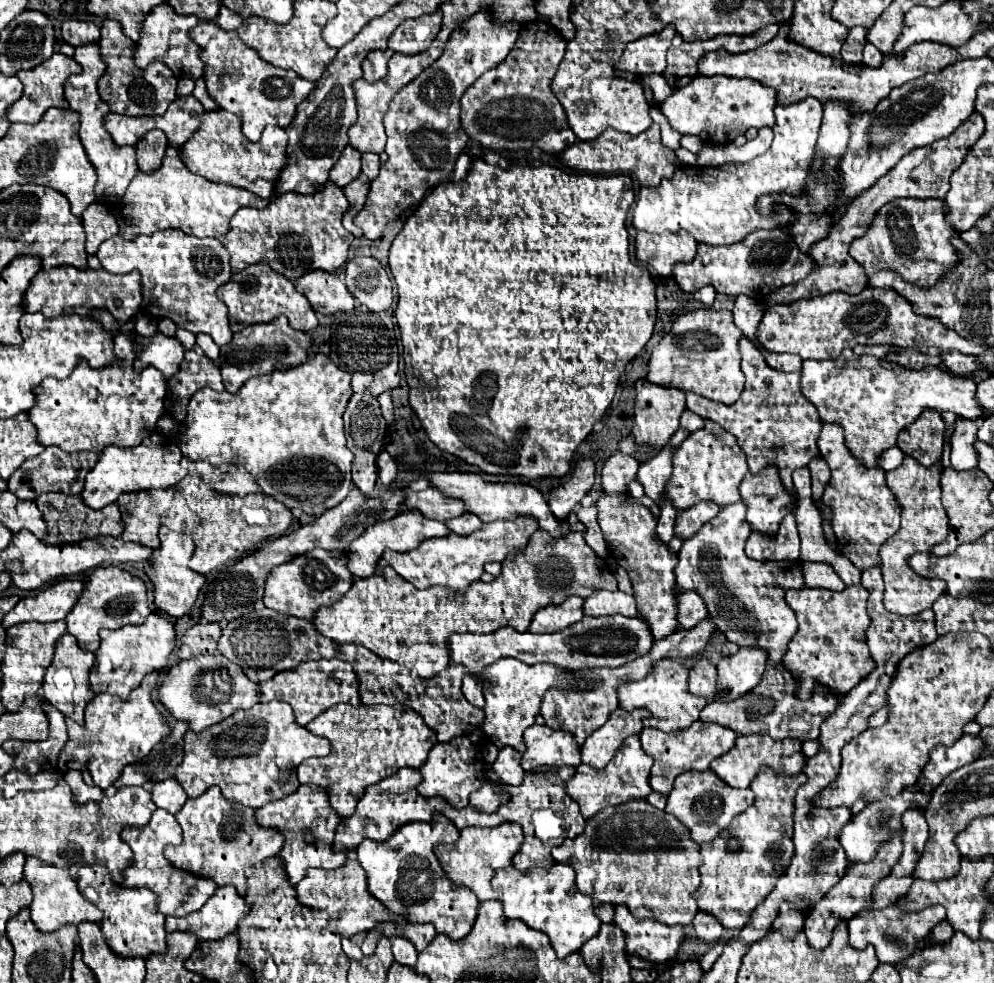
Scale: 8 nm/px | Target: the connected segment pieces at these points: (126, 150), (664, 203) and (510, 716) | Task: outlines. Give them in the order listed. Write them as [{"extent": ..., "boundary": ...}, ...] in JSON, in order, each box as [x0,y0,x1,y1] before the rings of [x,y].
[{"extent":[64,44,136,206],"boundary":[[[86,44],[84,48],[76,48],[74,60],[82,66],[80,74],[74,74],[64,84],[64,98],[68,100],[70,110],[78,112],[80,116],[80,140],[86,150],[88,160],[92,162],[98,180],[96,180],[96,200],[106,206],[118,206],[128,184],[132,182],[132,176],[136,176],[136,154],[132,146],[116,146],[110,140],[110,134],[102,128],[102,120],[108,114],[106,104],[102,104],[98,96],[98,78],[106,70],[106,64],[102,64],[102,58],[98,56],[98,44]]]},{"extent":[632,98,822,244],"boundary":[[[806,98],[794,104],[778,104],[776,112],[776,126],[774,126],[774,142],[770,150],[746,164],[726,164],[726,168],[678,168],[672,180],[662,180],[660,186],[642,186],[638,192],[636,202],[636,218],[632,218],[632,226],[636,230],[654,232],[660,234],[662,230],[668,232],[688,232],[696,242],[702,244],[734,244],[738,240],[744,240],[754,230],[770,230],[770,228],[784,228],[792,224],[794,212],[790,208],[778,204],[778,212],[770,216],[762,216],[754,206],[758,202],[760,194],[772,194],[772,192],[786,192],[786,194],[802,194],[804,182],[808,176],[808,166],[814,158],[816,138],[822,122],[822,104],[814,98]]]},{"extent":[482,658,594,752],"boundary":[[[502,658],[496,660],[494,664],[490,664],[482,676],[482,690],[484,690],[484,698],[486,698],[486,706],[484,706],[484,732],[488,736],[490,742],[494,742],[498,748],[504,746],[512,746],[518,752],[526,750],[524,744],[524,730],[528,726],[534,724],[534,718],[540,714],[540,702],[546,690],[592,690],[594,684],[586,682],[586,680],[576,680],[570,672],[554,666],[554,664],[536,664],[536,666],[528,666],[522,664],[520,660],[514,658]]]}]

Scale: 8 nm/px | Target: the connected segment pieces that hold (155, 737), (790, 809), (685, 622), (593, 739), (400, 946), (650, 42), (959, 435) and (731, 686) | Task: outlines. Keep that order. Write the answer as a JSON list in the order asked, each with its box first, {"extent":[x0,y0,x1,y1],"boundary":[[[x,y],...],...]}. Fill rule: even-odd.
[{"extent":[58,672,170,790],"boundary":[[[152,672],[142,680],[138,690],[130,694],[128,702],[118,700],[118,696],[110,694],[100,694],[96,696],[84,712],[84,726],[78,726],[74,720],[66,720],[68,728],[68,744],[64,746],[60,758],[58,758],[58,770],[68,772],[70,768],[74,770],[88,770],[92,776],[92,782],[106,790],[118,776],[122,774],[124,766],[138,762],[144,758],[162,738],[170,734],[170,728],[160,722],[160,714],[150,700],[152,690],[156,688],[158,682],[158,672]]]},{"extent":[694,766,806,928],"boundary":[[[762,766],[758,776],[750,782],[750,790],[754,792],[754,804],[738,814],[732,824],[720,832],[712,842],[700,844],[700,854],[704,864],[700,866],[702,884],[694,892],[697,906],[708,912],[723,926],[730,928],[726,922],[740,922],[732,924],[732,928],[744,928],[752,910],[774,890],[778,876],[790,866],[794,844],[792,844],[792,816],[794,816],[794,796],[796,790],[806,782],[806,776],[800,772],[796,776],[778,774],[768,766]],[[754,874],[752,892],[744,886],[744,876]]]},{"extent":[678,592,706,630],"boundary":[[[684,592],[678,596],[678,626],[688,630],[706,618],[706,606],[696,592]]]},{"extent":[582,708,650,770],"boundary":[[[616,708],[610,714],[608,722],[602,728],[594,730],[582,744],[582,762],[590,764],[596,770],[602,770],[614,758],[624,738],[638,734],[644,728],[642,720],[646,716],[650,716],[646,710],[626,712],[622,708]]]},{"extent":[392,936,416,966],"boundary":[[[400,936],[398,938],[392,938],[392,952],[394,952],[394,960],[402,966],[414,966],[416,962],[416,950],[414,946],[410,944],[410,940],[402,940]]]},{"extent":[616,26,674,74],"boundary":[[[666,26],[658,34],[642,36],[642,40],[630,42],[618,60],[616,70],[632,74],[662,74],[666,70],[666,50],[670,48],[674,36],[674,28]]]},{"extent":[952,420,978,470],"boundary":[[[956,420],[956,430],[952,436],[952,468],[954,470],[972,470],[978,466],[978,454],[974,448],[978,424],[974,420]]]},{"extent":[716,648,766,702],"boundary":[[[740,648],[738,654],[726,656],[716,666],[718,670],[718,688],[728,694],[716,698],[716,702],[732,702],[748,694],[762,678],[766,664],[766,652],[760,648]]]}]

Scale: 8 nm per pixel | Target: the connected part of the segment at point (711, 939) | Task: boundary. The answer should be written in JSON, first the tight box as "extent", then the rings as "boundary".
{"extent":[692,914,722,944],"boundary":[[[696,914],[694,922],[692,922],[694,930],[696,930],[696,936],[700,942],[704,944],[716,944],[720,940],[720,934],[722,934],[722,926],[720,924],[714,924],[714,926],[706,926],[704,924],[704,914]]]}

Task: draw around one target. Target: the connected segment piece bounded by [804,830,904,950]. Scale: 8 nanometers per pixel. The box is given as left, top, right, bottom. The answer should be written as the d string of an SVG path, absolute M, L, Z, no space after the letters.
M904 830L894 832L892 840L886 842L878 850L878 854L874 856L874 860L870 860L868 864L854 864L854 866L850 866L848 874L844 874L842 880L838 884L834 884L828 890L828 894L810 908L810 912L806 916L806 924L804 924L804 934L806 934L808 944L812 948L816 948L816 950L826 948L830 944L830 940L832 940L832 932L838 926L838 922L848 922L850 918L854 918L858 912L862 912L866 908L866 904L872 900L872 890L874 890L876 882L882 880L882 878L886 878L890 874L890 868L898 862L900 854L902 854L902 840L900 840L902 832Z

